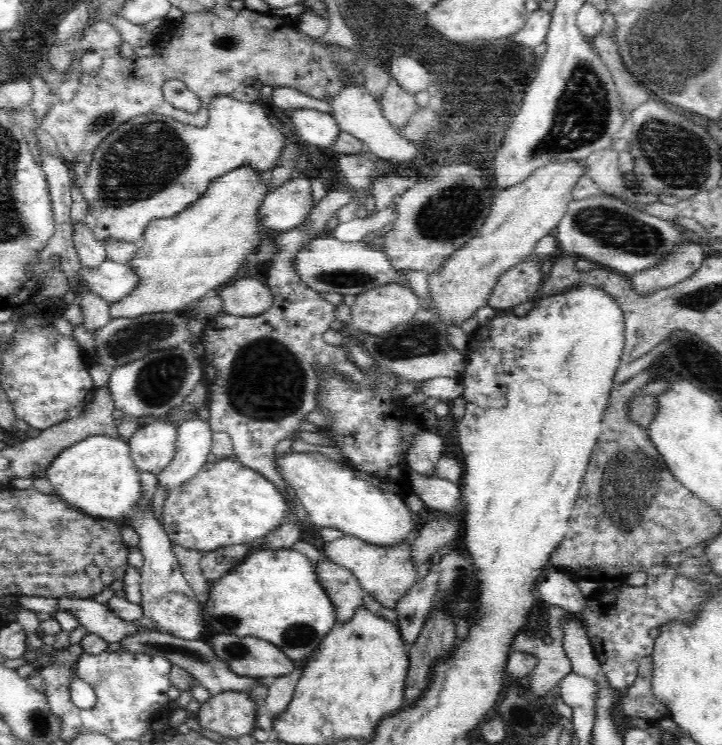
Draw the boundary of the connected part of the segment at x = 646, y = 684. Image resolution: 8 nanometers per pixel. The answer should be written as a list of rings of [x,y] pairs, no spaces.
[[[653,657],[642,658],[636,680],[625,690],[620,691],[620,710],[626,717],[644,718],[649,722],[668,717],[668,708],[662,705],[652,693]]]

